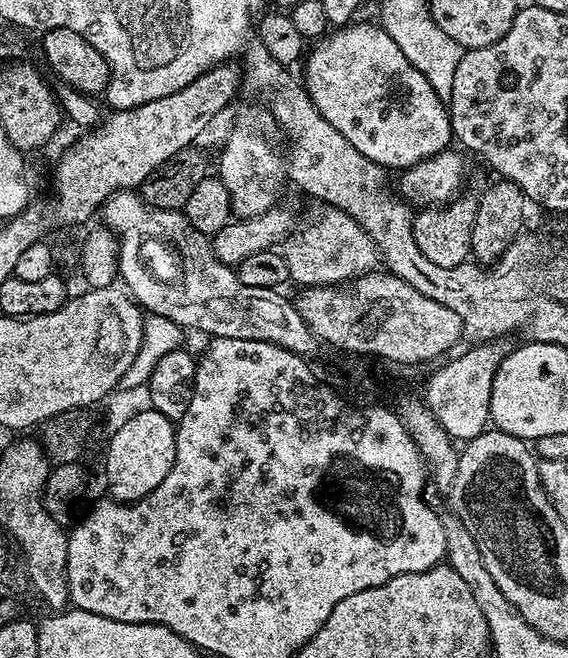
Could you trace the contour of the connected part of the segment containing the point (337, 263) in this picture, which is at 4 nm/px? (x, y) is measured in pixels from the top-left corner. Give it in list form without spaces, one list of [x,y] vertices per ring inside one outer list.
[[[331,206],[323,209],[317,220],[312,220],[300,236],[293,234],[284,241],[282,254],[286,258],[286,270],[289,281],[299,286],[315,286],[317,284],[341,284],[357,280],[373,271],[378,264],[376,244],[366,234],[366,230],[354,218],[350,218],[341,208]]]

